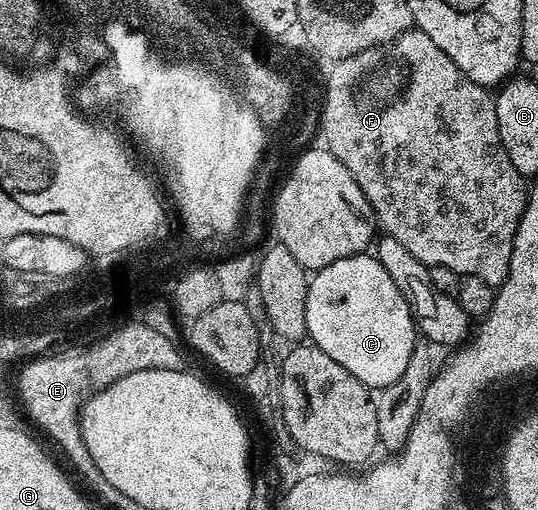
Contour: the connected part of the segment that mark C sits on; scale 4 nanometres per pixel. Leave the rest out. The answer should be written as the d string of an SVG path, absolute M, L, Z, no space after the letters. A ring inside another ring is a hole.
M365 253L336 260L328 264L328 268L317 271L309 283L306 301L306 332L309 341L328 352L328 356L332 356L340 368L348 368L348 372L352 372L352 376L356 376L356 380L365 386L381 388L396 384L396 380L404 376L404 368L408 368L408 356L412 356L416 341L416 327L404 296L400 296L400 288L392 284L392 276L384 272L378 259Z

